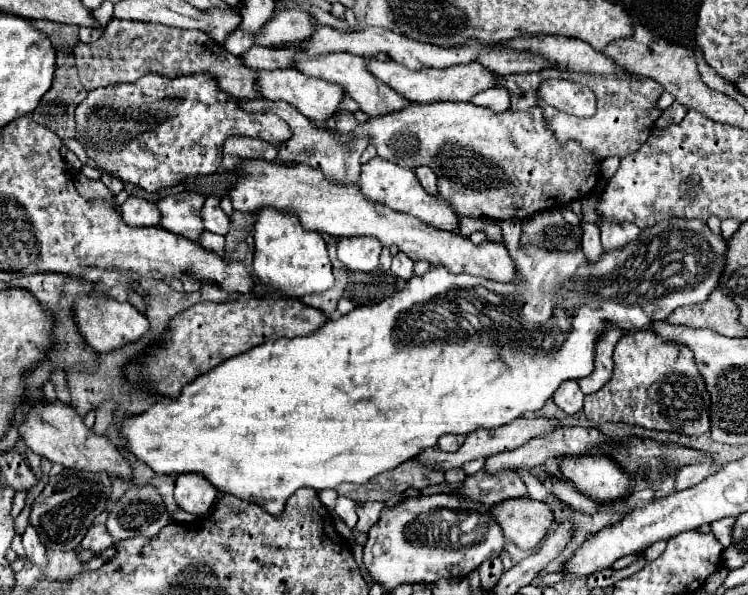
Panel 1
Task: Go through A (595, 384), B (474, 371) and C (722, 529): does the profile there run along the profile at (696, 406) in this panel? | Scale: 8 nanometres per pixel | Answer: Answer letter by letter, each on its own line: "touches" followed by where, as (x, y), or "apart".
A: touches (613, 368)
B: touches (636, 330)
C: apart

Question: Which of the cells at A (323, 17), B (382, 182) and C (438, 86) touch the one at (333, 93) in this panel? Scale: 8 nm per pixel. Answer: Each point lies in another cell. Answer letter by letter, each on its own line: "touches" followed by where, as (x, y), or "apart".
A: apart
B: apart
C: apart

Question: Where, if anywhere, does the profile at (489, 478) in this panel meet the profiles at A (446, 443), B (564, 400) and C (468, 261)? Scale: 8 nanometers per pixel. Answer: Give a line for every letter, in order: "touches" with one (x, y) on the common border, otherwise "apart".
A: apart
B: apart
C: apart

